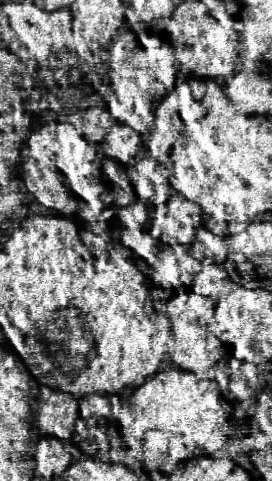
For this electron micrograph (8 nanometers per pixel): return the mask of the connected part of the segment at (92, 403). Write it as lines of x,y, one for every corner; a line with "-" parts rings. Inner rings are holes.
88,395
80,399
80,417
88,425
104,425
110,419
110,401
104,395

